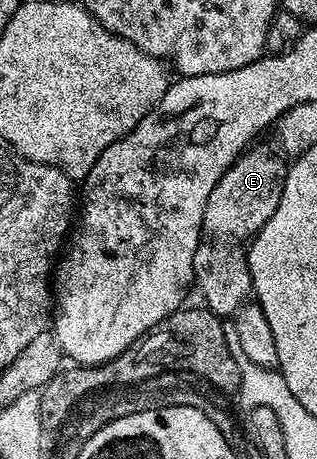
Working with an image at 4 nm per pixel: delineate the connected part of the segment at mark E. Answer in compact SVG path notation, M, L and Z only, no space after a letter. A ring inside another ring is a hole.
M250 149L239 155L238 160L226 170L224 177L220 177L220 181L216 181L216 189L212 189L212 193L208 193L208 205L204 205L202 229L207 236L213 237L215 240L249 240L257 235L258 230L268 221L268 217L272 217L272 213L276 213L276 205L280 205L280 193L286 180L287 164L285 162L282 164L283 160L277 154L274 156L269 155L266 151L254 150Z

